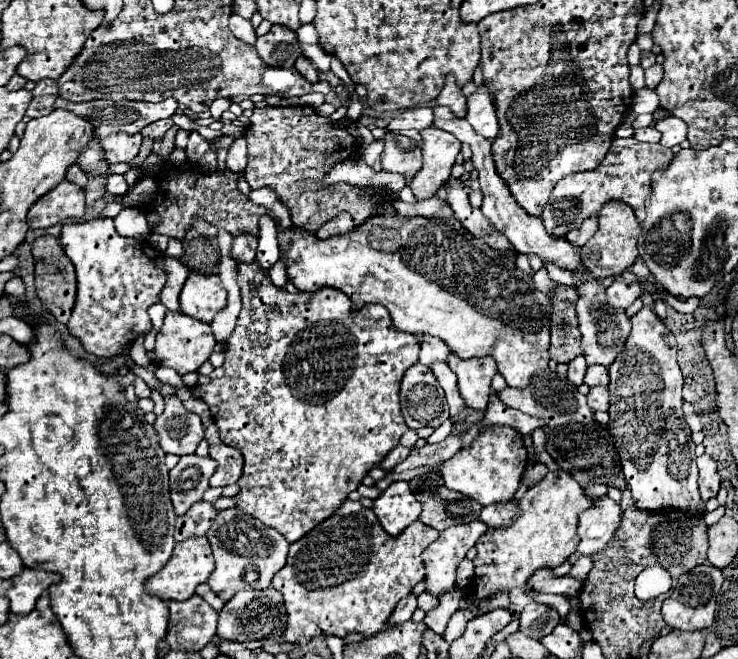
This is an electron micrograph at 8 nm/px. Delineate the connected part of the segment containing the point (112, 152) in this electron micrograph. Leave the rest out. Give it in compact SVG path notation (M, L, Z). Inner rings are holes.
M114 133L108 135L104 139L100 139L100 145L106 153L108 163L130 163L138 151L140 151L140 143L142 143L142 135L126 135L126 133Z

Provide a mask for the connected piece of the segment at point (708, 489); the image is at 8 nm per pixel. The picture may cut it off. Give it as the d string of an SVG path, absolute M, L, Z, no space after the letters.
M710 455L698 457L698 467L700 467L700 479L702 479L702 499L716 497L720 489L720 475L716 471L716 461Z

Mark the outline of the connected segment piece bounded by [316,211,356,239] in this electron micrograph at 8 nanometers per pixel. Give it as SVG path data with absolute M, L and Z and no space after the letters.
M338 213L334 219L326 221L326 225L322 225L318 231L316 231L316 237L318 239L328 239L332 235L340 235L340 233L352 233L354 231L354 219L350 217L350 213Z

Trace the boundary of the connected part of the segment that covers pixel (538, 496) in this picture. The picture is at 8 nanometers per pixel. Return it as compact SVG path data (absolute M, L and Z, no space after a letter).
M550 471L546 477L532 485L522 503L520 515L508 527L488 529L476 543L478 555L474 559L476 579L472 589L478 597L490 597L496 591L508 591L512 587L524 587L528 577L540 567L558 567L568 557L574 555L578 545L578 515L586 511L592 501L586 497L584 489L570 477L570 473Z

